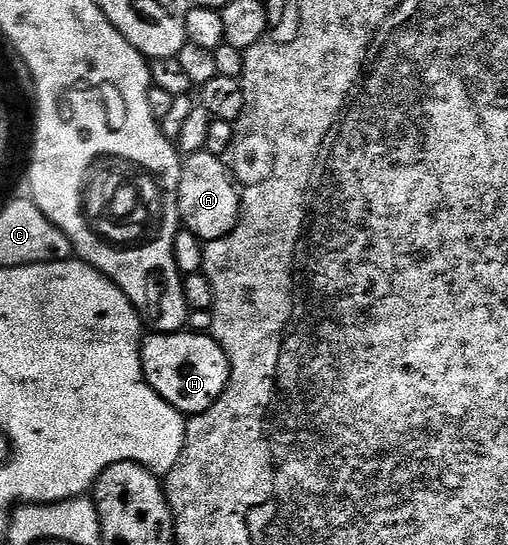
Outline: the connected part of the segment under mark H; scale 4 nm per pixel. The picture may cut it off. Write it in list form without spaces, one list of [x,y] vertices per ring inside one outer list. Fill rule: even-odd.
[[[183,329],[171,335],[150,333],[143,338],[142,372],[156,394],[183,416],[193,417],[204,413],[222,396],[230,380],[230,362],[213,335]]]

